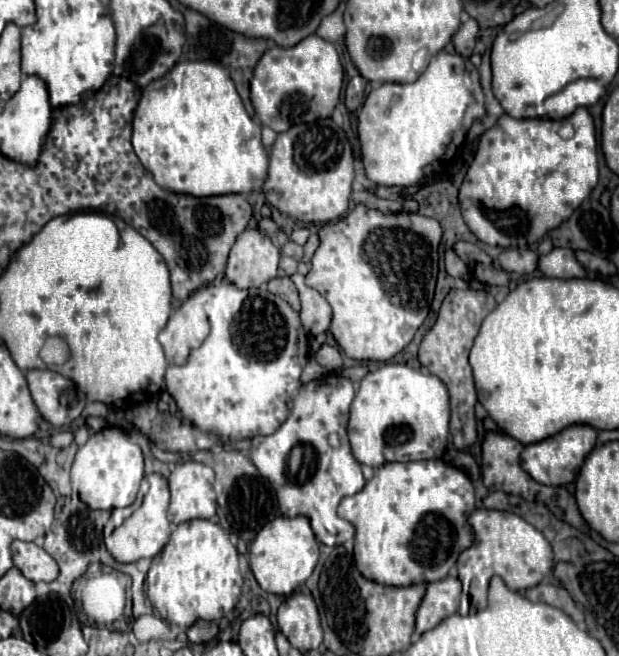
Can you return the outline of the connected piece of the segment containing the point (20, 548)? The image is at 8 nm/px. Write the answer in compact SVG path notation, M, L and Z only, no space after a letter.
M13 541L11 555L13 555L15 567L33 583L39 583L39 581L49 583L59 575L59 567L55 559L35 543Z

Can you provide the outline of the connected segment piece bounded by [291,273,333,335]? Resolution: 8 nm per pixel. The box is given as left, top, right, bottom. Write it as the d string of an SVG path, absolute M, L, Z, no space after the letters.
M295 273L291 277L291 281L295 283L295 287L299 291L299 299L301 299L299 315L301 315L301 323L305 327L305 331L309 335L325 333L329 329L329 323L331 323L331 317L333 317L329 303L315 289L305 285L305 277L303 275Z

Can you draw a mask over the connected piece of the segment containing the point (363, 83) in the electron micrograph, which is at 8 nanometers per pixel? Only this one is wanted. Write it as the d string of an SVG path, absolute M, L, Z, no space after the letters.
M355 75L355 77L349 79L347 89L345 89L345 105L347 105L349 111L355 111L363 105L365 87L367 87L367 79L363 79L361 75Z

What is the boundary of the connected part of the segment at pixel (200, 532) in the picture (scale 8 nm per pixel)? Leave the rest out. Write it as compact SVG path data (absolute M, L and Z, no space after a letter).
M193 519L175 527L165 549L153 557L145 583L151 605L171 625L189 629L197 619L215 621L231 611L241 597L239 553L221 525L209 519Z

